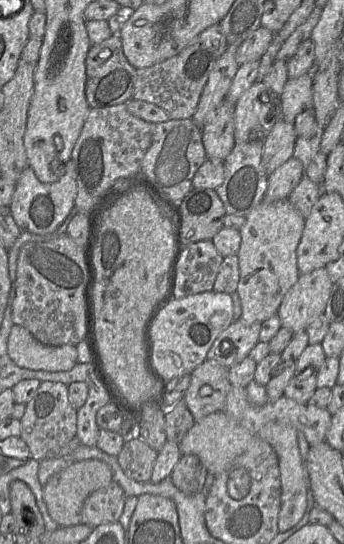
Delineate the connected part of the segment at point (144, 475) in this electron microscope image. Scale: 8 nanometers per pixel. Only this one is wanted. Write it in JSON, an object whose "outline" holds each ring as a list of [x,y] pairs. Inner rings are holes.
{"outline":[[[132,436],[126,439],[117,459],[128,477],[138,482],[148,482],[151,480],[157,454],[146,441]]]}

